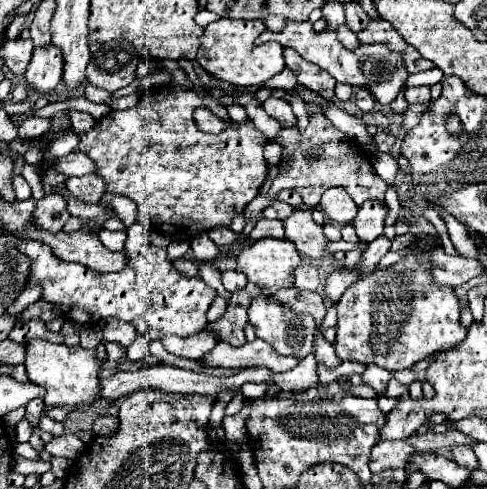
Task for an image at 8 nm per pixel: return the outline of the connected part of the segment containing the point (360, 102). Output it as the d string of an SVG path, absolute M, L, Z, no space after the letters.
M357 89L357 91L355 91L355 101L357 101L357 107L359 107L363 113L373 113L373 109L375 109L375 99L373 99L373 95L371 95L367 89Z

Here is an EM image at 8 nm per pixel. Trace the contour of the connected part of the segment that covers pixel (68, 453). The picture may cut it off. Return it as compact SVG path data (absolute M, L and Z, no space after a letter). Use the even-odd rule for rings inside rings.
M61 435L61 437L55 437L51 443L45 445L45 449L53 457L67 457L71 461L75 461L79 457L83 447L85 447L85 443L77 435Z

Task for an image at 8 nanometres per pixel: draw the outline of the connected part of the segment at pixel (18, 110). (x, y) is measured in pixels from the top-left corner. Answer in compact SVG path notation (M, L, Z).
M24 101L20 103L3 103L3 109L8 115L24 114L33 107L35 101Z

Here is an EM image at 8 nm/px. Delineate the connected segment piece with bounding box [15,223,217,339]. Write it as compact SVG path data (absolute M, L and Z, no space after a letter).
M135 223L127 229L125 255L127 263L117 273L97 273L85 265L61 261L51 253L51 247L39 241L17 241L15 249L25 257L31 257L31 277L25 287L43 287L41 299L61 309L63 317L79 325L99 323L107 317L115 317L123 323L131 323L137 335L149 339L163 339L163 335L189 337L207 327L207 309L211 307L217 291L211 289L199 277L181 275L167 259L167 249L155 247L149 241L147 227Z

